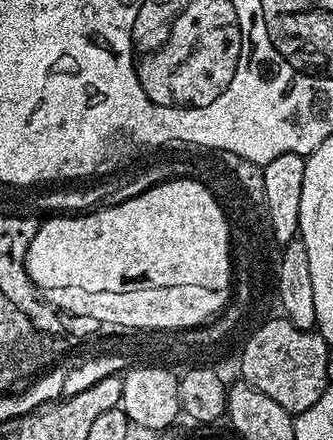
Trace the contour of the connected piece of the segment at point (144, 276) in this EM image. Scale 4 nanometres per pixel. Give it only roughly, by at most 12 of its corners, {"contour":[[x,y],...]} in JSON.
{"contour":[[194,185],[40,222],[40,280],[225,281],[229,225]]}

